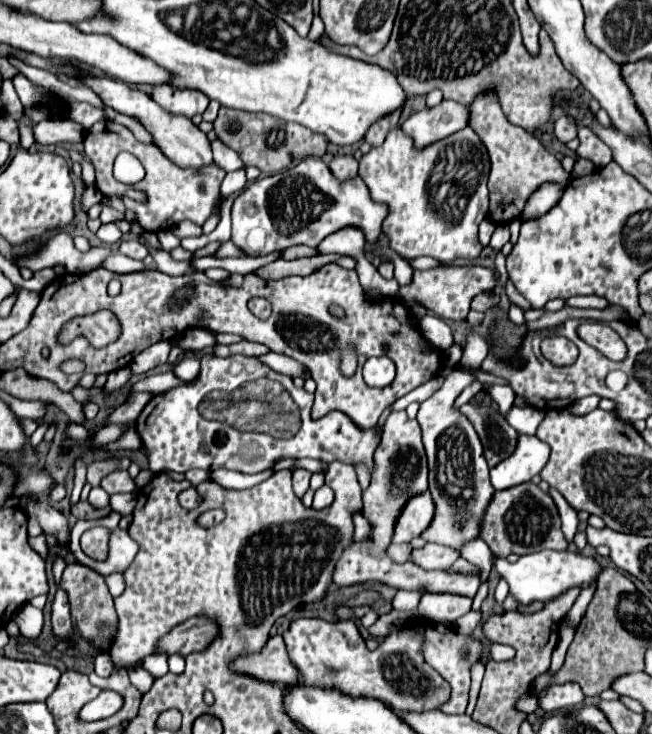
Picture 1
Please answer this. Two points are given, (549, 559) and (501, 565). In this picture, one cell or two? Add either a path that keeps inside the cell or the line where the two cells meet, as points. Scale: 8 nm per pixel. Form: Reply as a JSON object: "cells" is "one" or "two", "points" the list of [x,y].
{"cells":"one","points":[[549,569]]}

